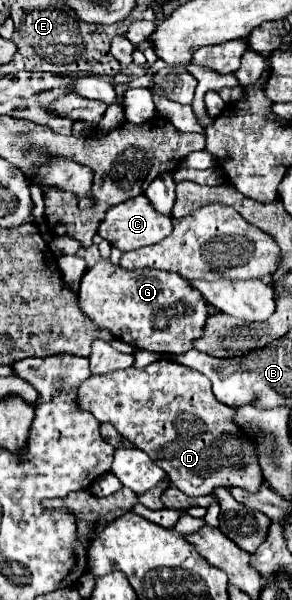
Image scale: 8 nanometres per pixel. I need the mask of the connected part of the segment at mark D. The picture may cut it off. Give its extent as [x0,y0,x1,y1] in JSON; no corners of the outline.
[78,360,264,496]

